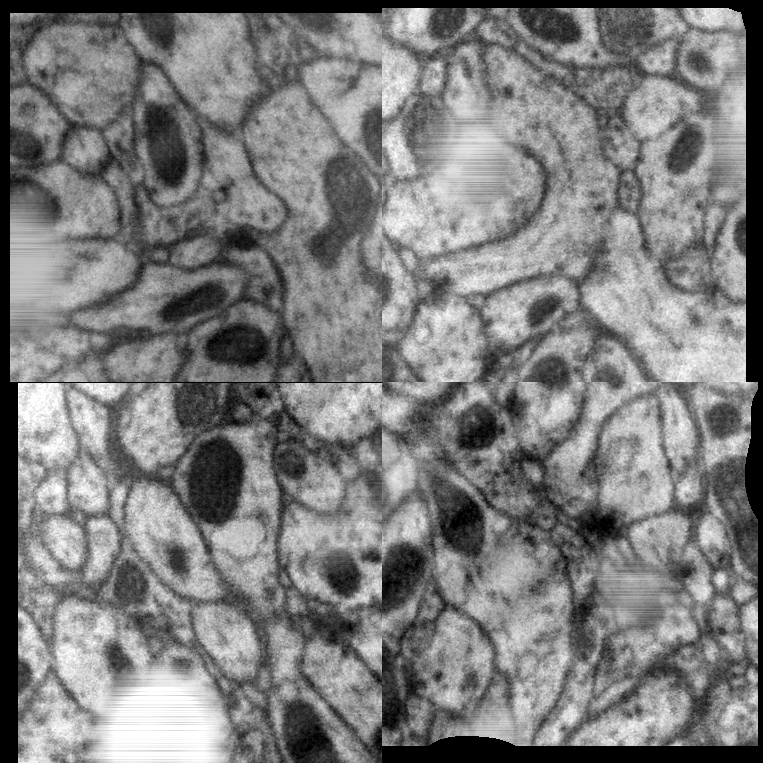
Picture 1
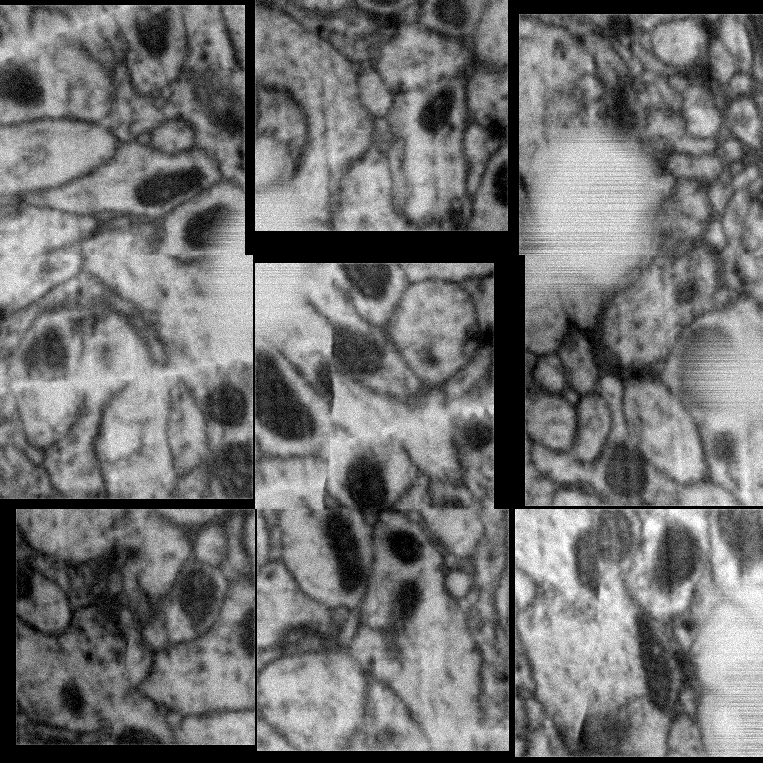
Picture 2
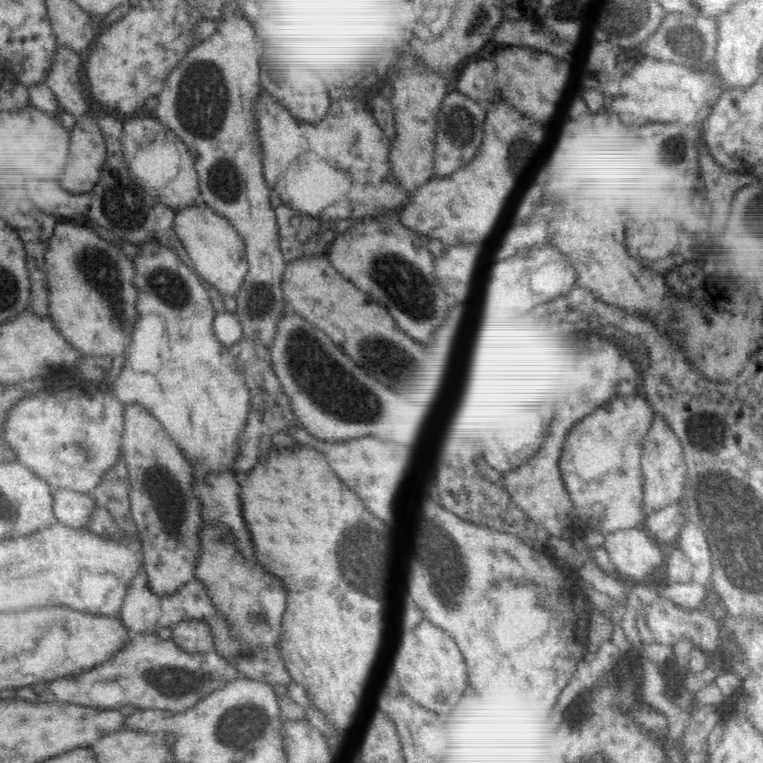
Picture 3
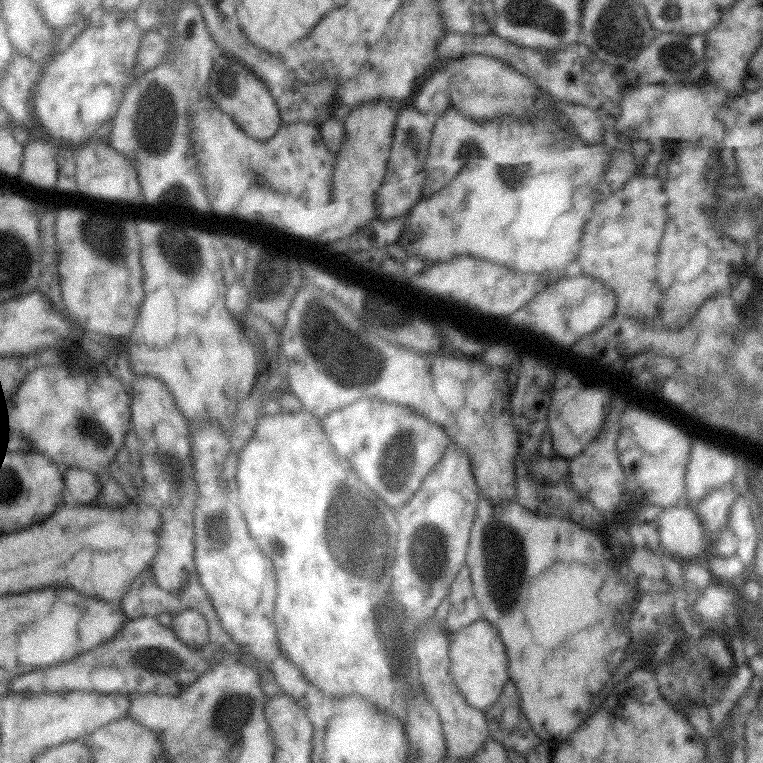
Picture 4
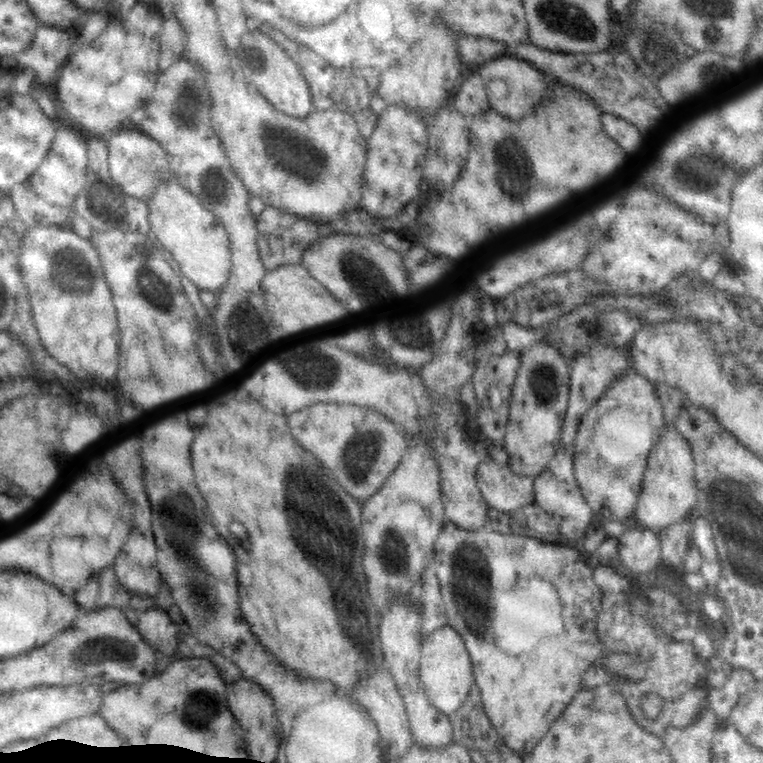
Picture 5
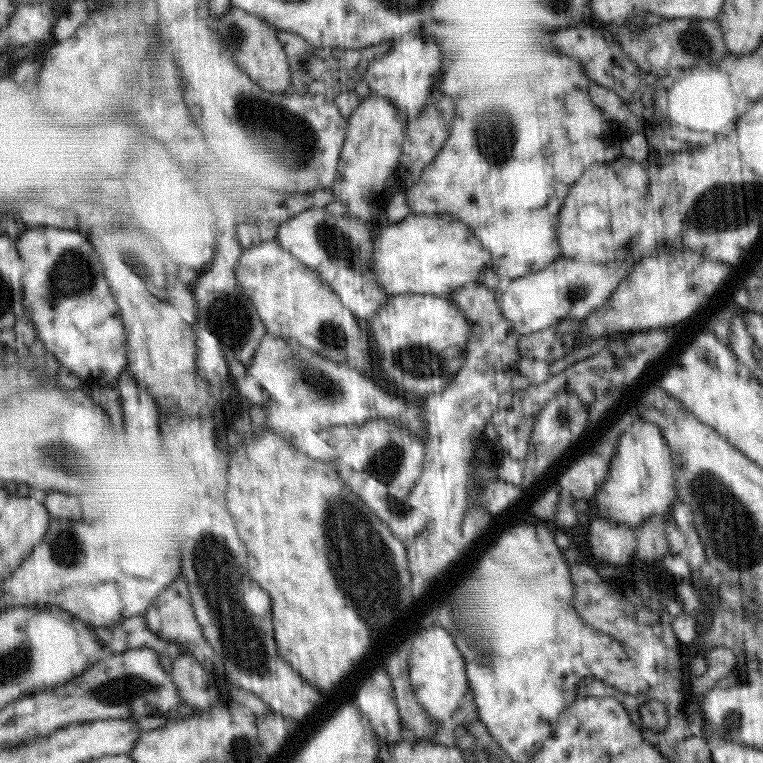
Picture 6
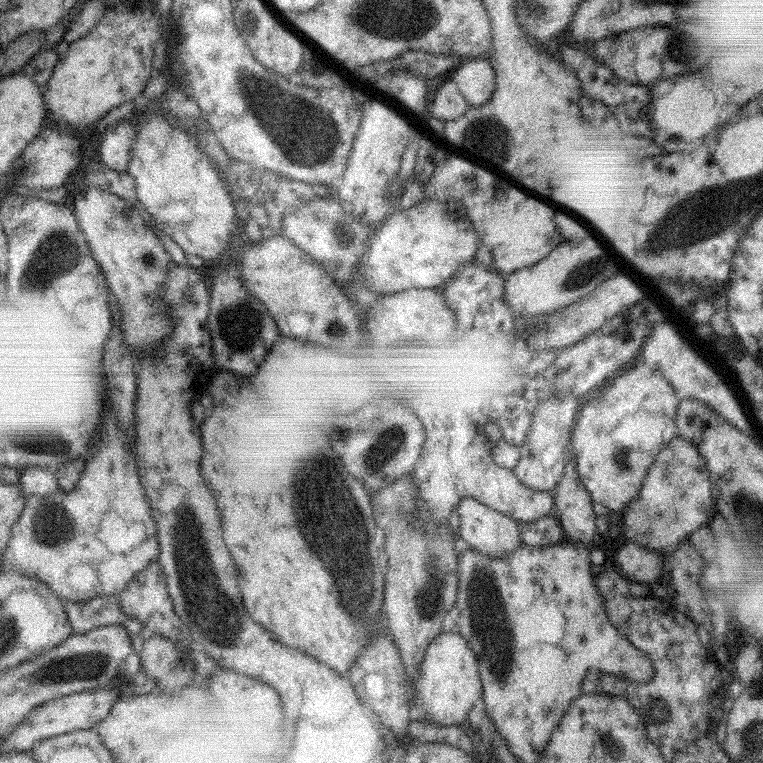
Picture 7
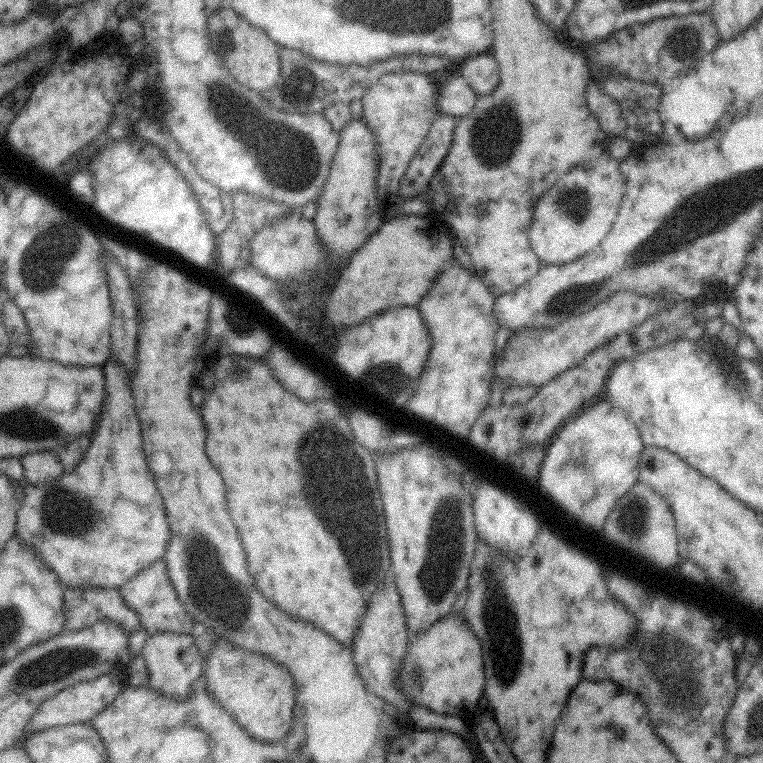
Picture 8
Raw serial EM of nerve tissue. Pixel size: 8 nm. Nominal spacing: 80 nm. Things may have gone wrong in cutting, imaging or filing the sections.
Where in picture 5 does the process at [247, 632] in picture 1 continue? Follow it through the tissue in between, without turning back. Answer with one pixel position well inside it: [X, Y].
[201, 245]

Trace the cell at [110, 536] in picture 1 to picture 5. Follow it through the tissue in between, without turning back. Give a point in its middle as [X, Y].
[58, 180]

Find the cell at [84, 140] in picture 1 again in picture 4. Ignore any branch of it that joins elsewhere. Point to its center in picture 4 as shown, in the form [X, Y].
[83, 488]

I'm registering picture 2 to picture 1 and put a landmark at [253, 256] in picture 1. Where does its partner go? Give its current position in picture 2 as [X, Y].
[239, 138]

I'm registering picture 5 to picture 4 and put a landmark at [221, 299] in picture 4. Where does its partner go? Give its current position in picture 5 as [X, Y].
[201, 342]

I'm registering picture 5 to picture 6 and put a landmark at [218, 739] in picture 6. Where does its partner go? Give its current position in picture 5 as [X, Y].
[178, 698]

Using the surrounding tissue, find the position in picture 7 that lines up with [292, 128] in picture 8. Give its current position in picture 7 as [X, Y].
[310, 105]

